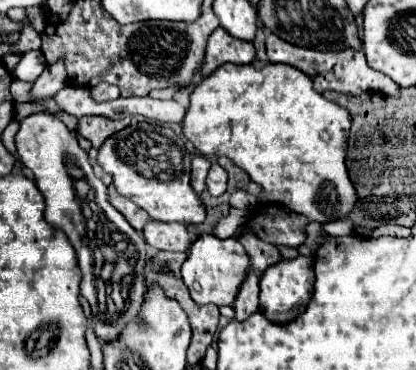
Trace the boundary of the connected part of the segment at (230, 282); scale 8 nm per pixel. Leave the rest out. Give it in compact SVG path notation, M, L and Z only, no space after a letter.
M201 235L189 249L189 257L183 263L183 281L191 291L191 297L199 305L233 305L235 293L243 283L243 277L251 271L247 251L237 239L217 239L215 235Z

